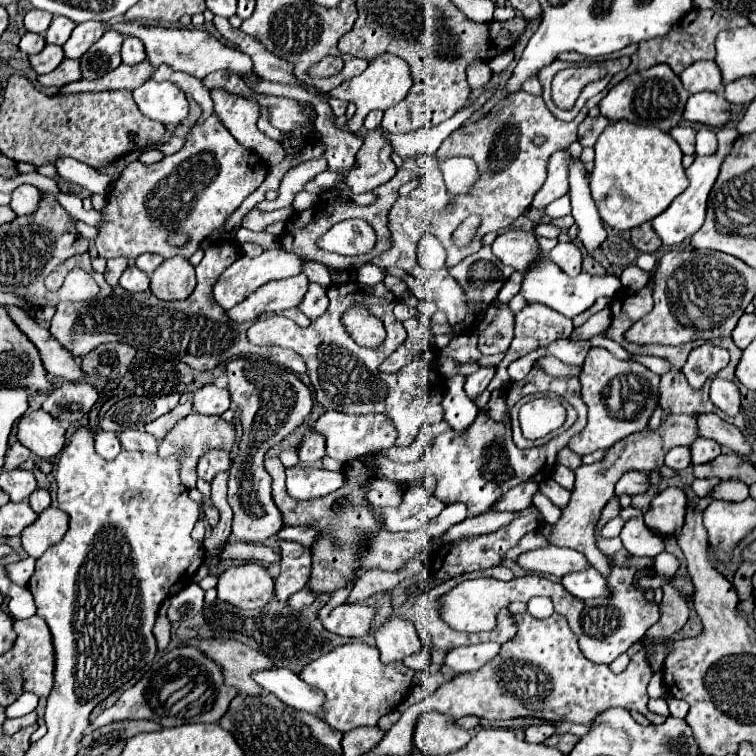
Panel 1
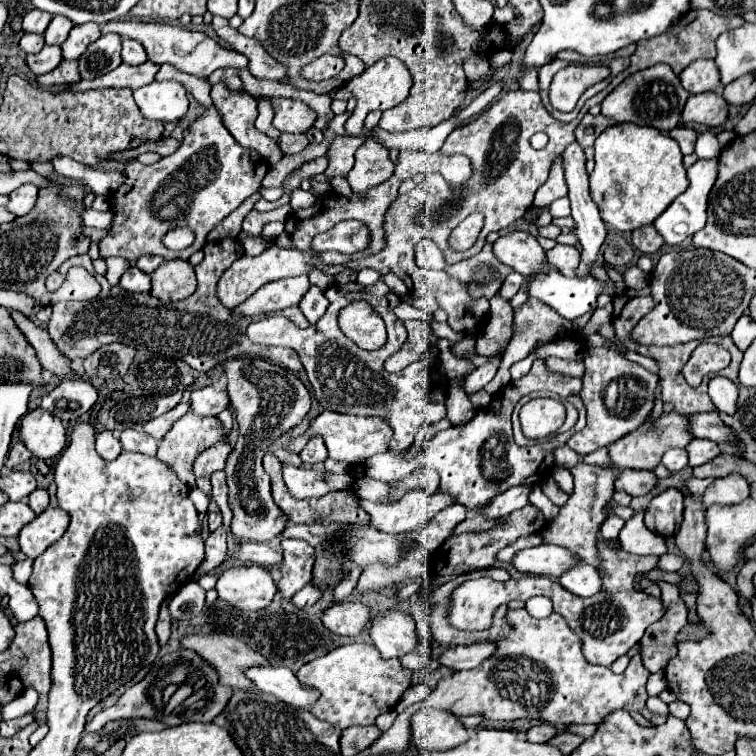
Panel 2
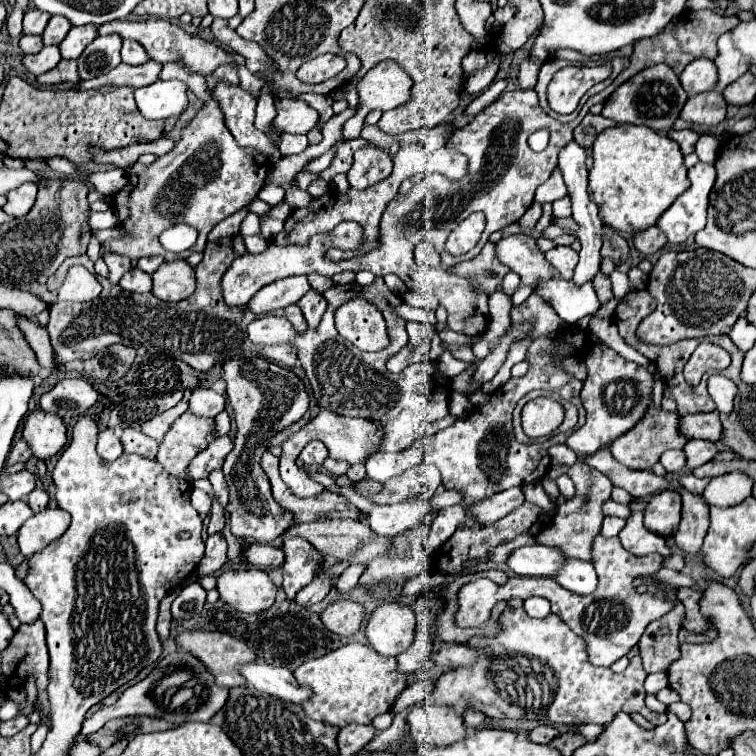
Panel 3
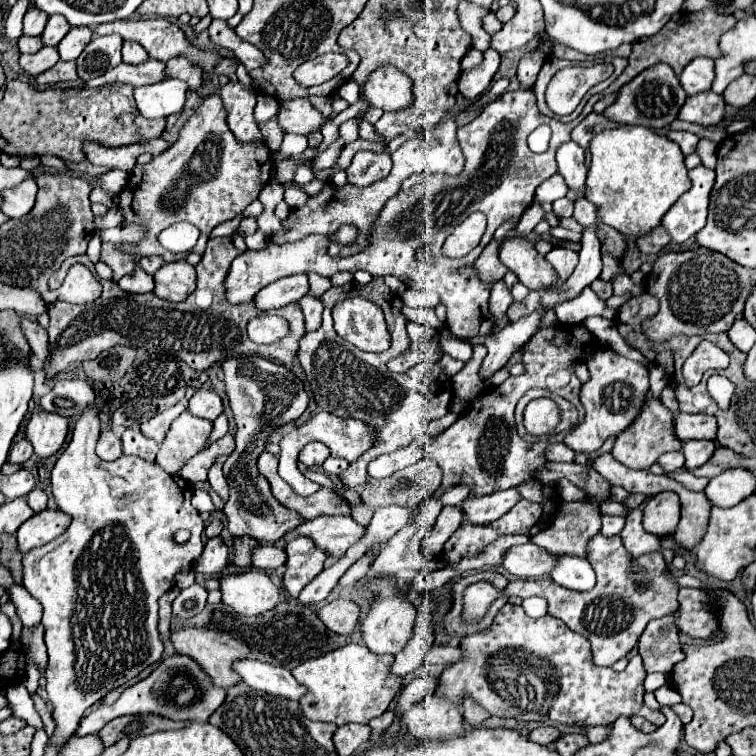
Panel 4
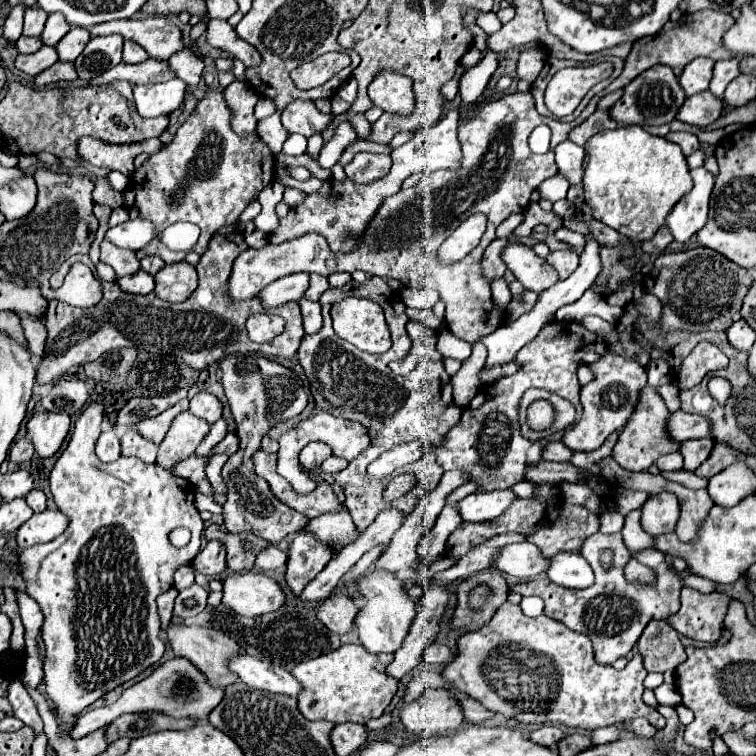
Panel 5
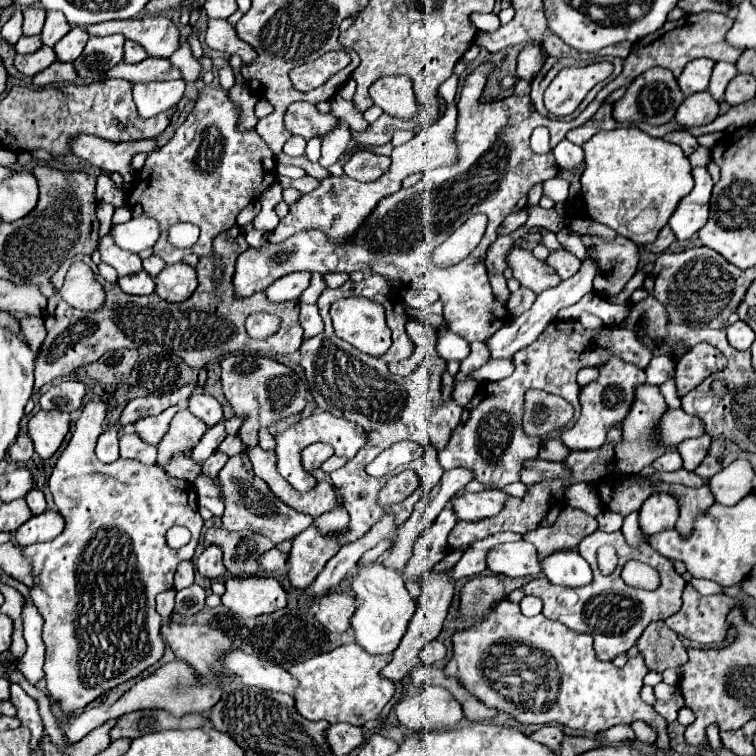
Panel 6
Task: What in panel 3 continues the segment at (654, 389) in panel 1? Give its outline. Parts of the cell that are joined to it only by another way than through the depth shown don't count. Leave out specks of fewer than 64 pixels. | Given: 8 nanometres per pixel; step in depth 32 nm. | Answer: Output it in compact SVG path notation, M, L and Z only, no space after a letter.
M608 346L590 348L590 352L584 356L584 362L588 368L588 376L584 380L580 398L586 408L586 424L566 440L566 446L570 446L578 456L594 454L598 448L632 430L652 406L654 388L654 376L646 368L624 360Z

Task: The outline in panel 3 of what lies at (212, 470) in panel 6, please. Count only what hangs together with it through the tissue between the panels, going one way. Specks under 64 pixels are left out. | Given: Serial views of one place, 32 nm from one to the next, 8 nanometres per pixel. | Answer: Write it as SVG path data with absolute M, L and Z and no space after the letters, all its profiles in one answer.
M214 470L208 476L208 480L210 480L212 488L214 488L214 494L216 494L218 504L224 508L224 516L226 516L226 522L228 522L228 510L226 510L226 504L228 504L228 486L226 486L226 480L224 480L222 470Z

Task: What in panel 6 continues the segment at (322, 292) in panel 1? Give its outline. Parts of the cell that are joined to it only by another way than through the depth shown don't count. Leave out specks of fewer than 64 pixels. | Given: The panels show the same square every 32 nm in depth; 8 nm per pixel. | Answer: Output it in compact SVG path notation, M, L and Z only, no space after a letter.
M300 302L300 322L304 328L304 338L310 338L314 334L320 334L324 324L322 324L322 316L316 304L306 304Z

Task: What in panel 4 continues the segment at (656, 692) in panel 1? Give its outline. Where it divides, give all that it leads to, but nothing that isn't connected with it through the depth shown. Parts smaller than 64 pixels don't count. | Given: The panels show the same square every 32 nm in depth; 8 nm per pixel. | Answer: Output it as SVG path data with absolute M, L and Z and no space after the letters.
M648 674L646 676L646 682L644 682L644 688L646 692L656 692L658 688L662 688L666 684L666 674Z

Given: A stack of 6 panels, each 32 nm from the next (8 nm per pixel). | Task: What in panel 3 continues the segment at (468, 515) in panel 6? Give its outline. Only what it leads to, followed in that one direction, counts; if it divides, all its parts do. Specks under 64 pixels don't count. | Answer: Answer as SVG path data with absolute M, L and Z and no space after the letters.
M508 488L496 496L490 496L490 500L482 500L482 504L472 506L472 514L478 522L484 524L492 524L500 518L504 518L508 512L512 512L514 508L522 506L526 502L524 498L524 488Z

